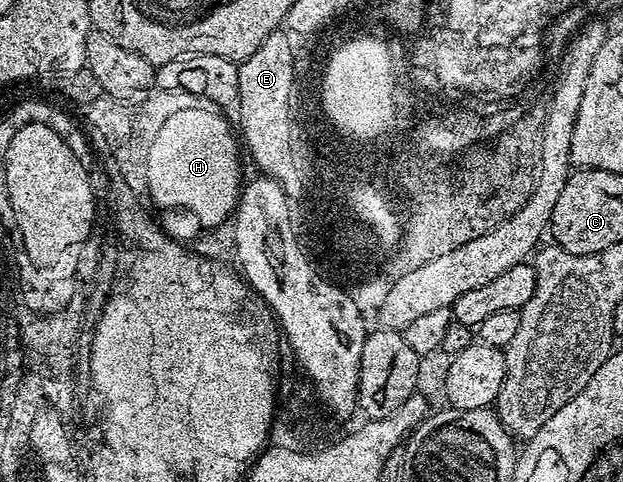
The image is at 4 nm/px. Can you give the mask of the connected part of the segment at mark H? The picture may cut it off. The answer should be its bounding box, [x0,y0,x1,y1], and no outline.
[148,110,243,229]

